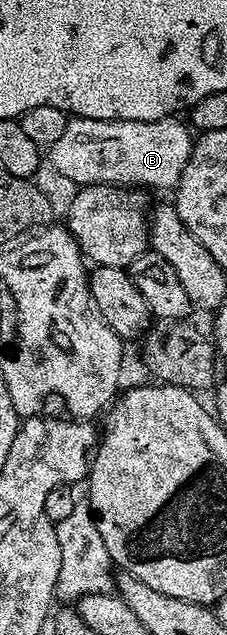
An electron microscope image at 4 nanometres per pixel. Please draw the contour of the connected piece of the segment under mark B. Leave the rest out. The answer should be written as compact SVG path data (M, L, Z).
M72 117L58 141L47 148L46 159L62 178L75 185L106 183L172 189L182 177L194 142L193 132L178 120L176 117L154 121Z

